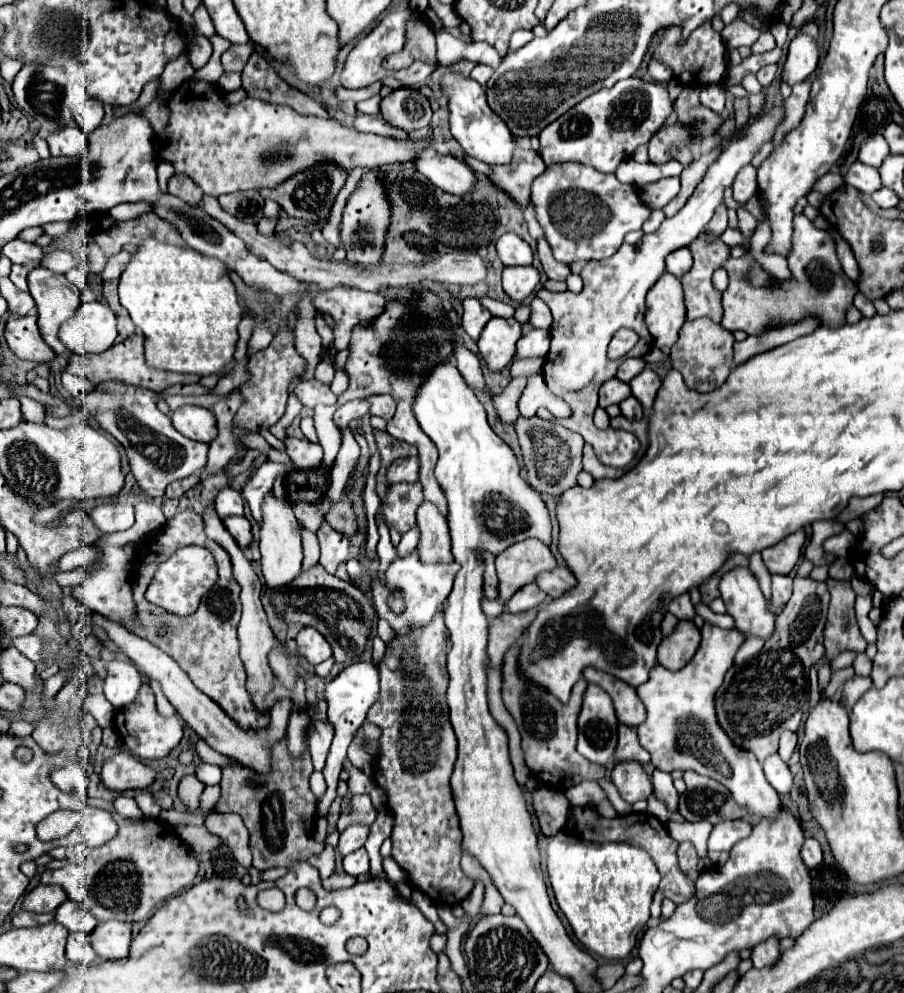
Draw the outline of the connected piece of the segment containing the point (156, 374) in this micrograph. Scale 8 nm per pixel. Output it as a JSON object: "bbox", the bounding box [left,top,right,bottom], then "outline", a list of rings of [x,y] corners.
{"bbox":[67,333,201,391],"outline":[[[135,333],[127,339],[123,339],[121,343],[115,343],[111,349],[103,351],[103,353],[97,353],[97,355],[71,355],[69,359],[69,365],[67,365],[67,371],[77,375],[77,377],[83,377],[83,379],[89,379],[91,383],[99,383],[99,381],[109,381],[109,379],[119,379],[119,381],[129,381],[129,383],[135,383],[135,385],[141,385],[141,387],[147,387],[151,391],[165,391],[177,383],[199,383],[201,381],[201,375],[183,375],[183,373],[171,373],[171,371],[163,371],[163,369],[155,369],[155,367],[149,367],[145,357],[143,357],[143,343],[145,343],[145,337],[143,333]]]}

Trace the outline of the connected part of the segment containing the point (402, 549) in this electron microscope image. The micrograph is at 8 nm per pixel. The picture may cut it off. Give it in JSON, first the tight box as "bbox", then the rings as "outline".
{"bbox":[399,525,421,553],"outline":[[[415,525],[407,535],[403,535],[403,539],[399,543],[399,553],[409,553],[411,549],[415,549],[415,545],[419,543],[419,535],[421,535],[419,525]]]}

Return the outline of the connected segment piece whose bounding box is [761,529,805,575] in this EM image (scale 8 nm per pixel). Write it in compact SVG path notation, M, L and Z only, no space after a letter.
M799 529L791 533L791 537L785 537L773 547L767 547L761 551L763 563L767 565L769 573L779 573L779 575L789 575L801 555L801 547L805 543L805 531Z

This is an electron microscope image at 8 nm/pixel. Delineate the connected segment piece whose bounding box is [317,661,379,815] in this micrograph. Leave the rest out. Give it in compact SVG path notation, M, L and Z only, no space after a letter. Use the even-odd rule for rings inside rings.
M357 661L351 663L349 667L345 667L331 683L327 683L325 687L325 697L329 703L329 721L335 725L335 737L331 743L331 751L323 769L325 781L327 781L327 791L325 795L317 801L317 813L319 815L327 815L327 807L331 805L331 801L335 799L335 789L337 789L337 781L339 781L339 773L343 769L343 759L347 757L347 747L353 739L353 735L359 731L367 711L371 709L371 705L375 705L375 701L379 701L379 671L375 667L375 663L367 663L367 661Z

